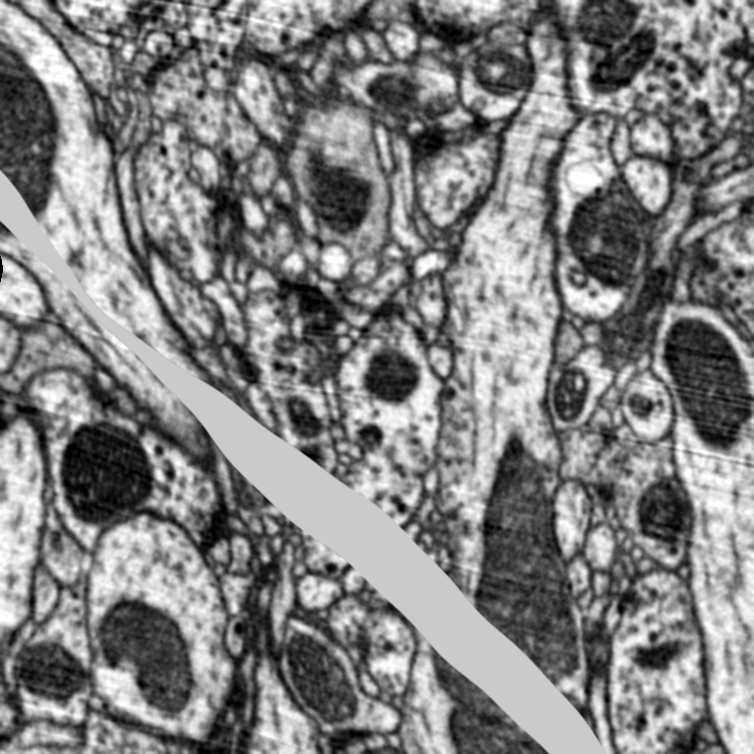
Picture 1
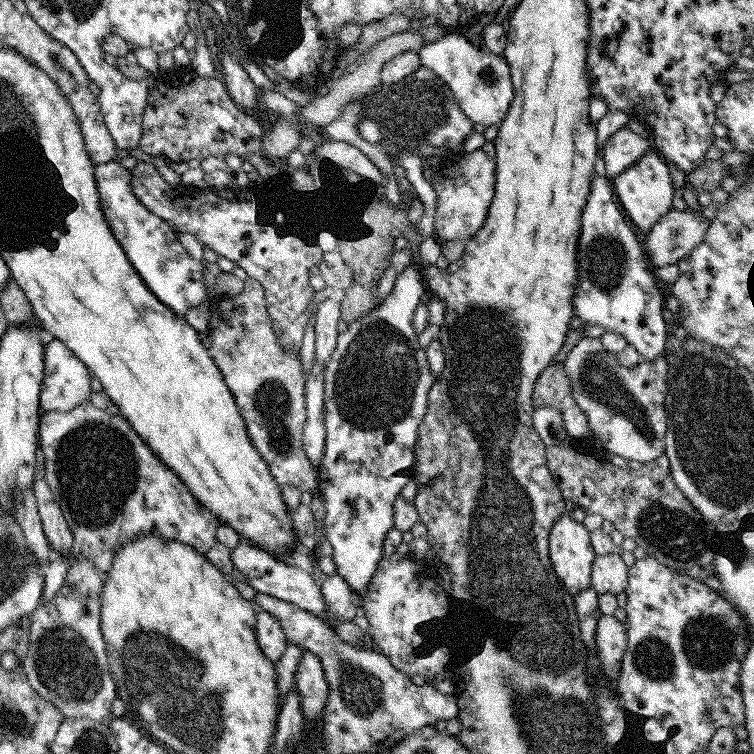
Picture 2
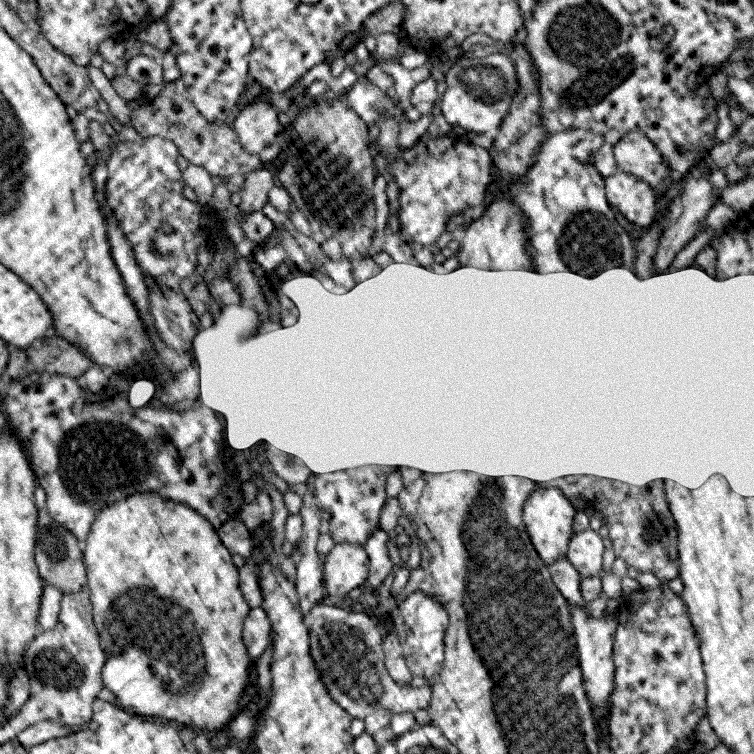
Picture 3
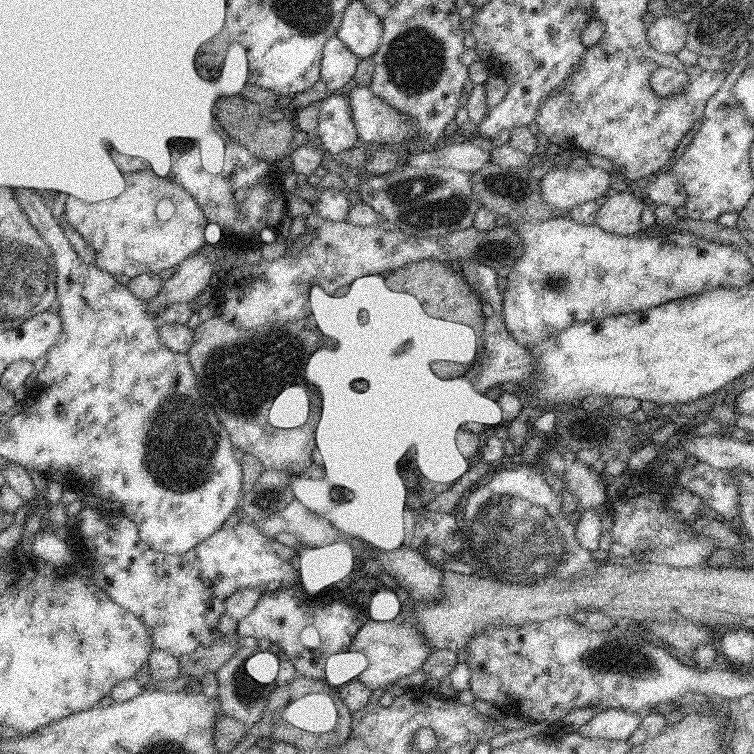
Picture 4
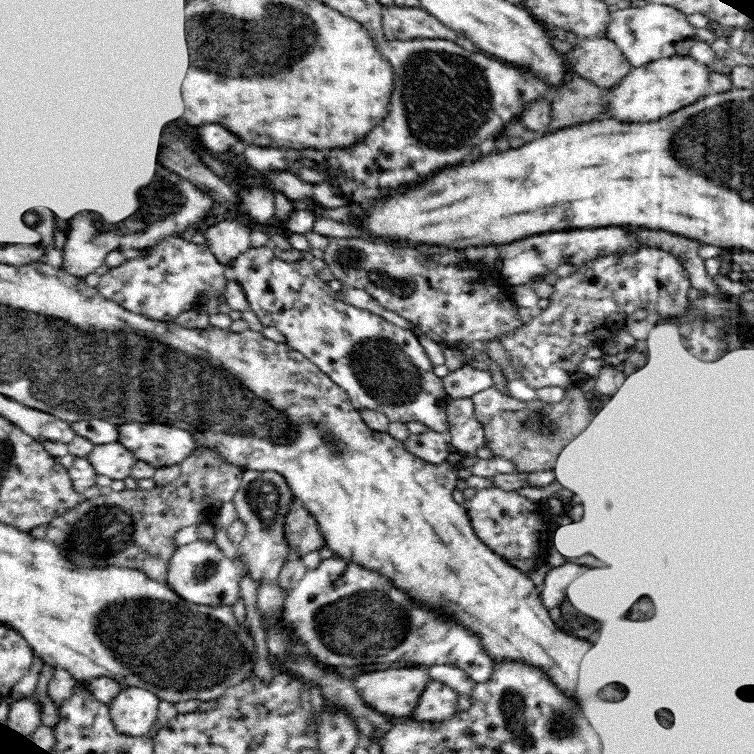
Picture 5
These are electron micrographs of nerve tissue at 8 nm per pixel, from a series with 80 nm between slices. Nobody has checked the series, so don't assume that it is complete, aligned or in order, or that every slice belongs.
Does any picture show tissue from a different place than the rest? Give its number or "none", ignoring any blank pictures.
4

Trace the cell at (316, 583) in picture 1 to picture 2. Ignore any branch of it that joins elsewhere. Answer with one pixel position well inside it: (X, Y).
(341, 602)

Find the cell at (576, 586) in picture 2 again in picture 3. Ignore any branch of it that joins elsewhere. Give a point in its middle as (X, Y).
(548, 514)

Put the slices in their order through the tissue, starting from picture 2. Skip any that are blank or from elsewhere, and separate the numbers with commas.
2, 5, 1, 3

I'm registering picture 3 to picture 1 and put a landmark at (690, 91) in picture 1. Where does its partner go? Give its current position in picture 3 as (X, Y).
(672, 111)

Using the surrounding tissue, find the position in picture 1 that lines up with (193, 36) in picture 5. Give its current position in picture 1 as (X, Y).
(172, 705)

